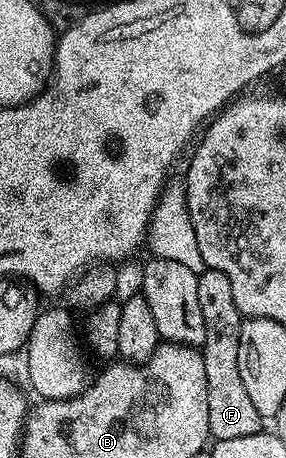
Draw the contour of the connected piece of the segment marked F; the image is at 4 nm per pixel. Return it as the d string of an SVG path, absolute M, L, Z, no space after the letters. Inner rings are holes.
M206 268L198 274L196 294L200 298L200 314L204 314L204 342L200 351L208 377L208 430L215 441L248 438L248 434L263 431L264 417L256 410L252 398L248 398L240 378L240 330L244 318L236 310L232 285L223 272Z

